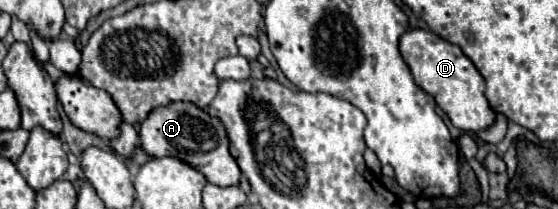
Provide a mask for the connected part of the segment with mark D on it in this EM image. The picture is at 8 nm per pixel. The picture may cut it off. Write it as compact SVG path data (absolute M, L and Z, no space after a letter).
M408 29L400 37L400 53L416 85L436 99L438 107L450 117L452 125L464 133L476 133L492 125L494 111L484 97L484 79L458 45L440 39L428 29Z

